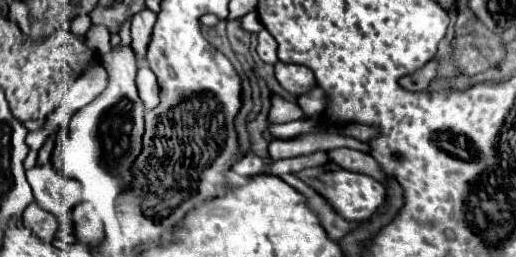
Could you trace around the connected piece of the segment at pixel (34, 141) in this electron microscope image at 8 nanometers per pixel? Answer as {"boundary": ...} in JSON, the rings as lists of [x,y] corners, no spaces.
{"boundary":[[[46,122],[46,126],[44,126],[44,128],[30,132],[30,134],[28,134],[28,138],[26,138],[26,144],[28,144],[32,150],[40,150],[40,146],[44,144],[44,140],[46,140],[46,138],[48,138],[48,122]]]}

